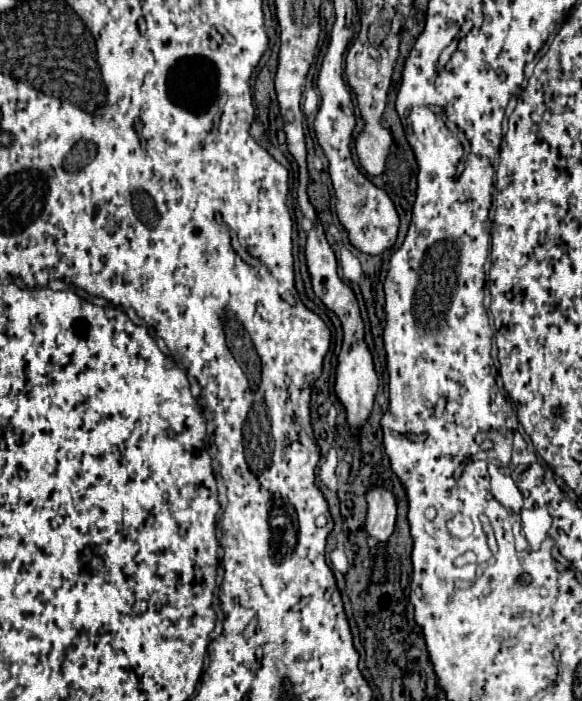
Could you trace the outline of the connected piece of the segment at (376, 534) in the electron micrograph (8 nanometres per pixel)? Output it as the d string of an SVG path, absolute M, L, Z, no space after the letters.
M372 486L366 494L366 534L378 544L386 544L396 526L396 498L382 486Z

